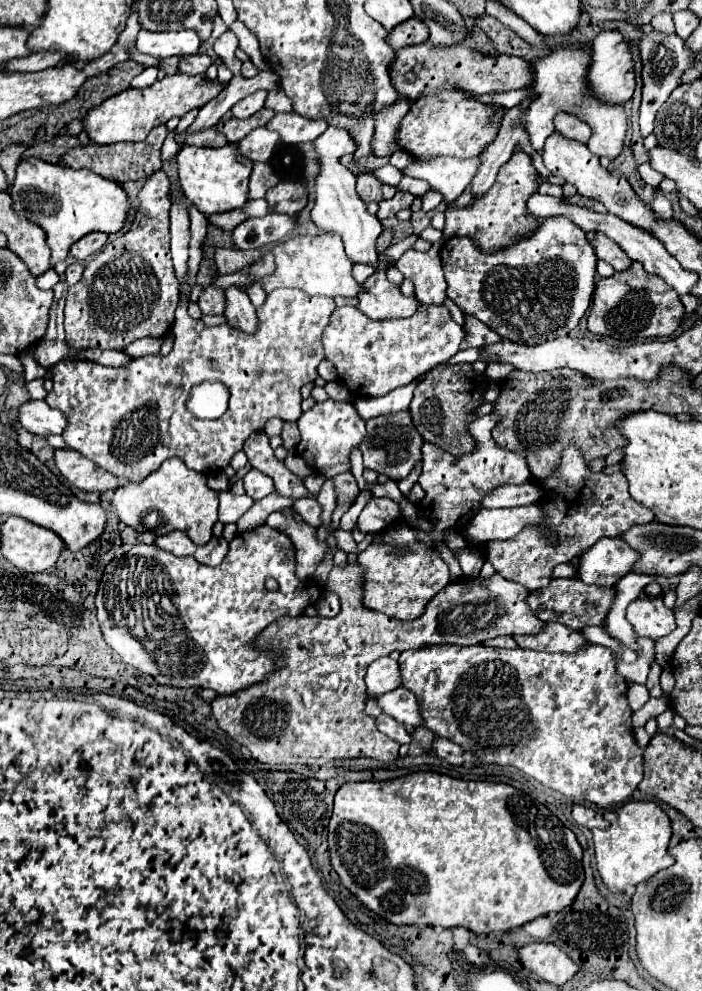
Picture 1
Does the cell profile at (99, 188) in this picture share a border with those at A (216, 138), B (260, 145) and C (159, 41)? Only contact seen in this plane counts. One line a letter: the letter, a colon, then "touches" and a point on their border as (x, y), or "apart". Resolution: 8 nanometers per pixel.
A: apart
B: apart
C: apart

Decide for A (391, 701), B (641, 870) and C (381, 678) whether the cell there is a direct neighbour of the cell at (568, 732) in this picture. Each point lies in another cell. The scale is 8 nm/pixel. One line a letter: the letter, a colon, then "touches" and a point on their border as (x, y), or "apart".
A: touches (415, 699)
B: touches (616, 807)
C: touches (399, 672)

